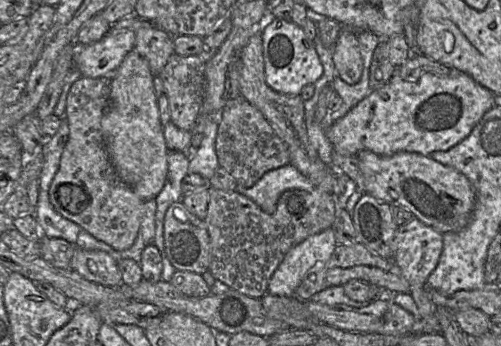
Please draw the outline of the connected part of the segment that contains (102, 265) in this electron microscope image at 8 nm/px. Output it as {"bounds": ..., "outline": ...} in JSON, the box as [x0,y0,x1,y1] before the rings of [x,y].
{"bounds":[71,247,122,286],"outline":[[[76,247],[71,260],[71,269],[87,280],[104,286],[119,286],[122,283],[118,262],[102,250]]]}

